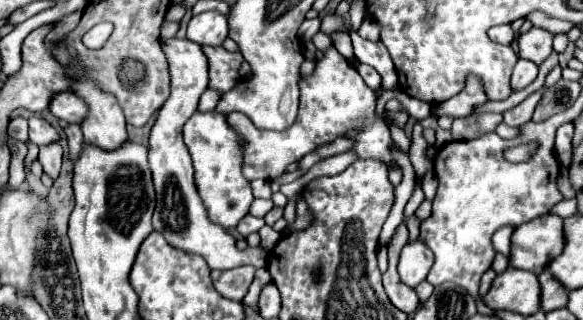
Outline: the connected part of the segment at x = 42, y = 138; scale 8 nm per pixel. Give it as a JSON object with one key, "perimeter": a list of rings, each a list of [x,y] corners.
{"perimeter":[[[31,117],[29,119],[29,141],[35,145],[49,145],[49,141],[59,141],[59,133],[43,119],[43,117]]]}

